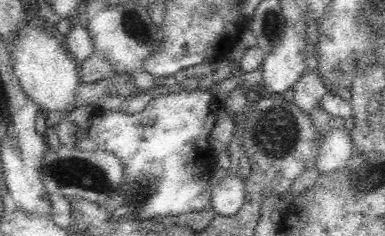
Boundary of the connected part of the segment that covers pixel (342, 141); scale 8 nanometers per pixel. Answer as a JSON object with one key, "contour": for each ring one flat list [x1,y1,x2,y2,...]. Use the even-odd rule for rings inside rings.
{"contour":[[345,126,331,128,320,139,315,167,320,174,338,171,352,157,351,130]]}

